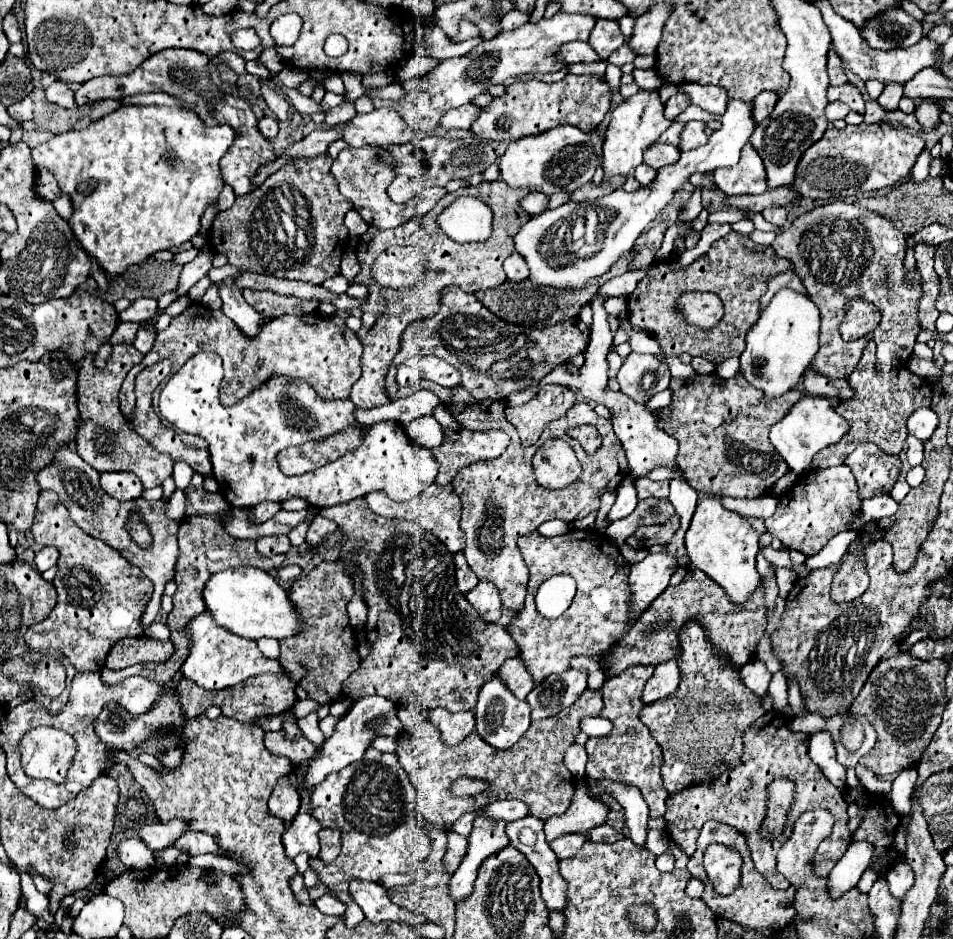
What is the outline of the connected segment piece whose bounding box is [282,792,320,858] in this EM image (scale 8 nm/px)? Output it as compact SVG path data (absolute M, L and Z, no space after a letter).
M300 792L300 796L302 796L300 812L282 836L282 844L284 844L288 858L296 858L300 852L306 852L310 856L318 856L318 852L320 852L320 846L318 846L320 824L318 824L318 820L312 820L308 816L308 804L306 802L308 802L310 792Z

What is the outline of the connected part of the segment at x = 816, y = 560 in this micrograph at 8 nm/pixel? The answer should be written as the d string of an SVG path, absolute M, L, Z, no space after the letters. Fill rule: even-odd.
M853 530L838 533L818 554L809 557L804 565L810 569L820 569L839 562L848 549L850 542L852 542L858 534L858 532Z

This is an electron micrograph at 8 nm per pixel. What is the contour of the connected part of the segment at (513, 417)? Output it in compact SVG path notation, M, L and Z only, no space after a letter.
M548 384L538 394L520 406L506 408L506 420L512 422L520 434L524 446L536 444L548 422L562 418L568 408L576 402L576 394L558 384Z

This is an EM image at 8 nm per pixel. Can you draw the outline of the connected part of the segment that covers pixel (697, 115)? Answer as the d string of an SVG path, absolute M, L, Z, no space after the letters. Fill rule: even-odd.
M690 105L682 114L678 115L674 122L683 122L683 117L687 117L687 122L692 120L700 120L700 121L718 121L720 119L720 115L709 113L705 110L702 110L698 106Z

